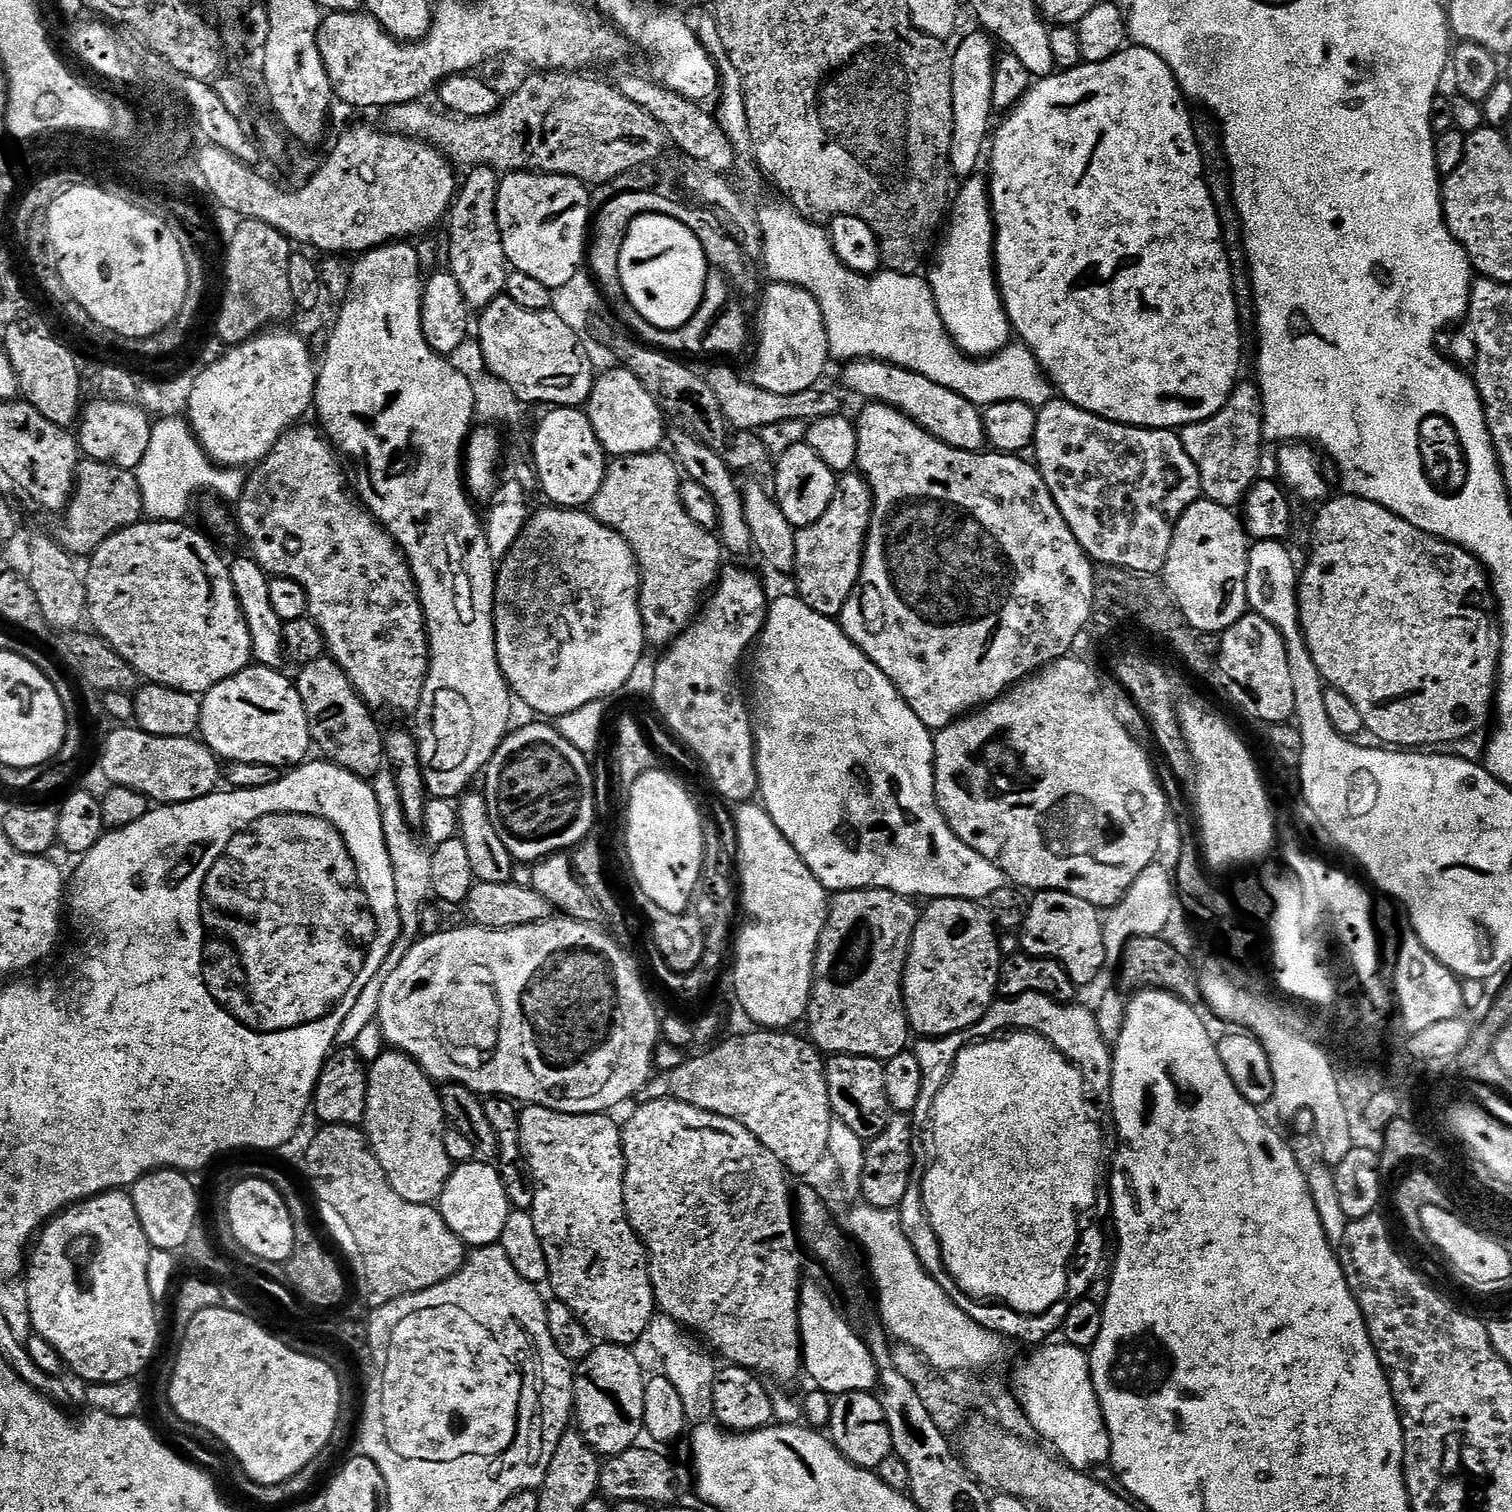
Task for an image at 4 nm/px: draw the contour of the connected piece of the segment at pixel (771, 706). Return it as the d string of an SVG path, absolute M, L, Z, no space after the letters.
M795 594L780 596L777 600L775 597L771 601L768 619L764 621L764 630L758 637L758 647L755 649L756 689L750 692L750 700L754 705L756 779L762 806L770 814L774 826L778 826L778 830L782 830L794 850L798 850L818 882L822 882L822 886L833 893L854 892L857 888L881 888L909 898L928 896L932 900L954 898L973 902L987 901L994 890L1006 887L1006 877L998 865L991 864L985 856L978 854L956 837L944 813L936 805L936 742L933 729L924 724L922 718L918 718L900 689L890 678L886 678L886 674L882 674L882 670L878 670L876 663L857 646L855 639L847 636L843 627L836 623L833 617L810 610L810 606L806 606Z

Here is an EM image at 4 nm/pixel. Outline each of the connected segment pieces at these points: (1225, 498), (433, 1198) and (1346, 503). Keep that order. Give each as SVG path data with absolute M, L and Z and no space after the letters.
M1237 383L1232 397L1209 420L1188 424L1179 429L1186 454L1198 466L1200 490L1207 499L1224 508L1243 505L1244 497L1256 484L1260 472L1260 444L1264 439L1264 406L1262 393L1255 383Z
M387 1049L369 1065L365 1129L369 1145L400 1198L414 1205L437 1203L453 1169L444 1144L447 1116L435 1083L413 1057Z
M1340 494L1337 500L1329 498L1323 501L1318 511L1320 513L1312 524L1312 553L1308 556L1308 565L1305 568L1303 565L1298 576L1298 599L1300 628L1314 658L1314 666L1318 666L1325 685L1346 694L1346 698L1358 706L1367 731L1372 731L1380 739L1377 741L1381 745L1395 746L1400 750L1424 750L1429 746L1444 746L1440 744L1452 744L1455 740L1464 740L1474 735L1483 726L1488 712L1490 716L1493 711L1500 666L1500 633L1494 623L1493 613L1492 616L1488 613L1490 580L1480 561L1464 548L1457 548L1455 544L1438 540L1435 536L1427 536L1381 504L1363 500L1361 496Z

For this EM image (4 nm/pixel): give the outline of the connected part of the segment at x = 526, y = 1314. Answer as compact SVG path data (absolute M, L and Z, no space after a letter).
M499 1243L487 1247L477 1247L465 1259L460 1271L455 1272L446 1282L438 1282L435 1290L427 1292L410 1292L403 1300L394 1300L390 1305L390 1315L401 1320L408 1316L416 1316L416 1312L424 1312L424 1304L477 1304L482 1310L499 1310L502 1304L510 1304L512 1319L524 1330L529 1332L547 1332L547 1301L539 1293L539 1287L530 1283L514 1269L510 1258L506 1258L506 1250Z

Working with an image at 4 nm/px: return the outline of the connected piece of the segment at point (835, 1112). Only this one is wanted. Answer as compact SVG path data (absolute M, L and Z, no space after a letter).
M832 1054L827 1057L824 1073L833 1117L850 1126L858 1134L858 1138L865 1142L882 1134L890 1119L884 1064L869 1056Z

